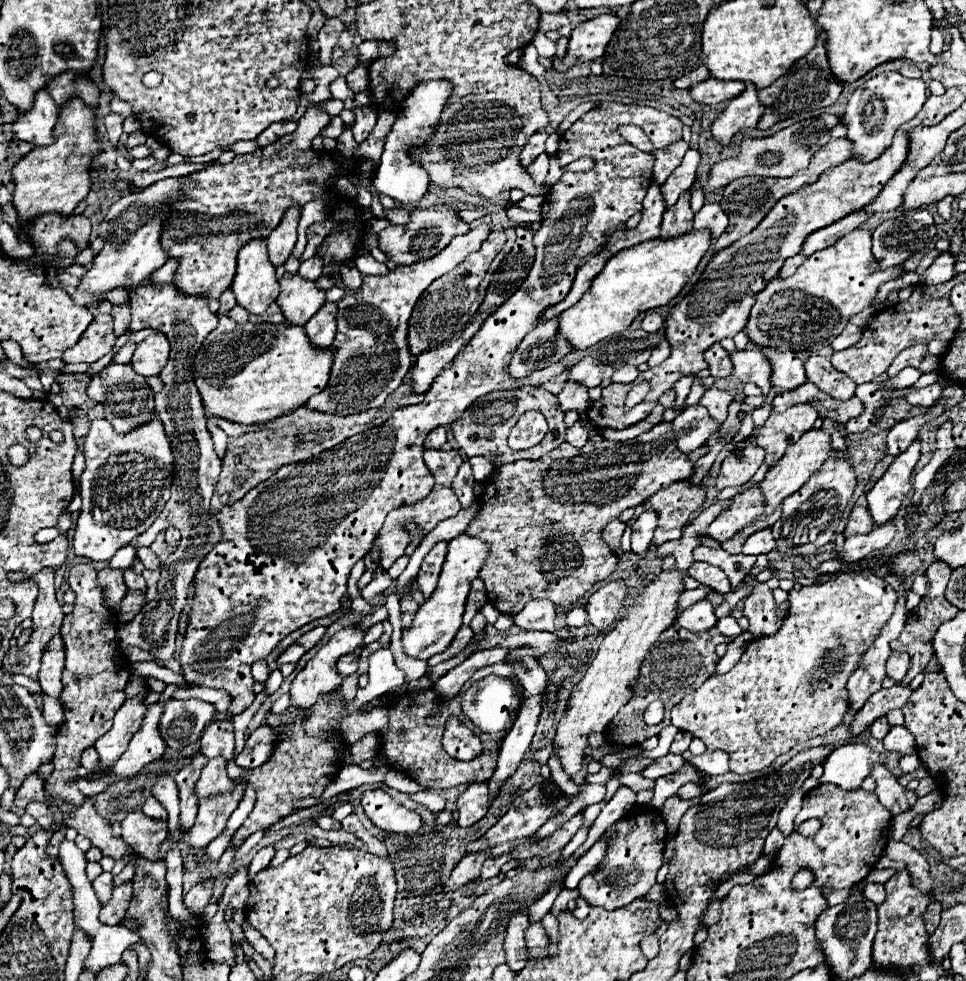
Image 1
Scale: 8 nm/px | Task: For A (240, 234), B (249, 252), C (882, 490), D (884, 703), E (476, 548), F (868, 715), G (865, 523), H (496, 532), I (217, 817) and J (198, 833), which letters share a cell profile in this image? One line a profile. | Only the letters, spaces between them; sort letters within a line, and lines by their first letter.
A
B
C
D F
E
G
H
I J

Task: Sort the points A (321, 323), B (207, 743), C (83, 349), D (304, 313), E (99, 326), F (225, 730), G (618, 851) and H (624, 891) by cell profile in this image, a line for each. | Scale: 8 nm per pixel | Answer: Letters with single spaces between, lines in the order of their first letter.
A
B F
C E
D
G H

